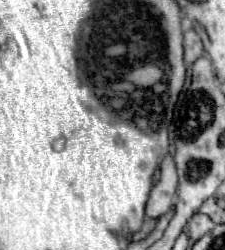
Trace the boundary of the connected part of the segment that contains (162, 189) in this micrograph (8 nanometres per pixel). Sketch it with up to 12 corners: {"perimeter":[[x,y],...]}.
{"perimeter":[[171,154],[159,168],[145,208],[157,220],[173,206],[177,170]]}

